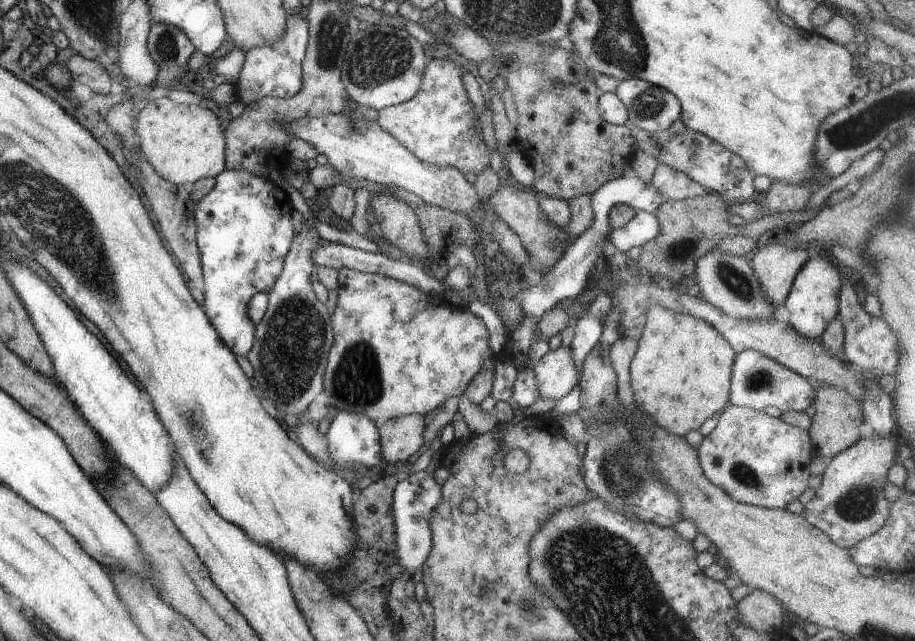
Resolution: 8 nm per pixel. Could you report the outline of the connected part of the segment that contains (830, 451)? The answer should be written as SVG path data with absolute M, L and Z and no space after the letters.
M820 385L815 395L815 405L816 414L811 418L812 422L808 432L815 453L820 454L825 461L829 458L834 459L840 452L862 439L864 435L862 406L845 391Z

